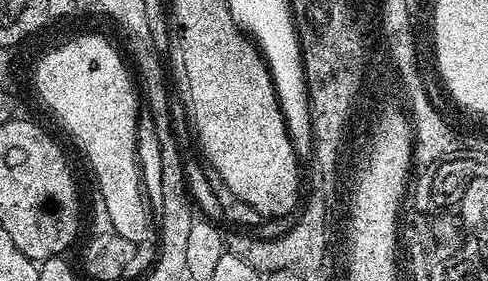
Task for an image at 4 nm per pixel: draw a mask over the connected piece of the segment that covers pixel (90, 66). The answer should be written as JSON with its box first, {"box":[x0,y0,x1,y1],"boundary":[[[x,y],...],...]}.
{"box":[35,35,153,245],"boundary":[[[79,35],[52,51],[47,51],[35,63],[35,91],[43,98],[43,103],[63,122],[65,130],[71,134],[73,142],[79,146],[81,154],[87,158],[91,171],[95,174],[94,186],[105,197],[105,210],[117,233],[125,241],[142,245],[147,234],[153,231],[153,211],[147,208],[147,195],[143,192],[145,179],[133,173],[133,148],[135,147],[135,115],[141,110],[139,95],[135,92],[136,80],[127,72],[119,51],[103,35]]]}

